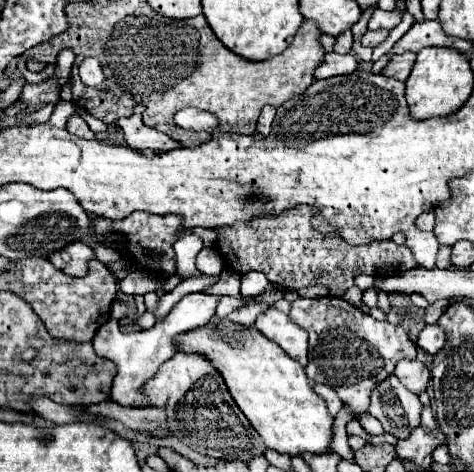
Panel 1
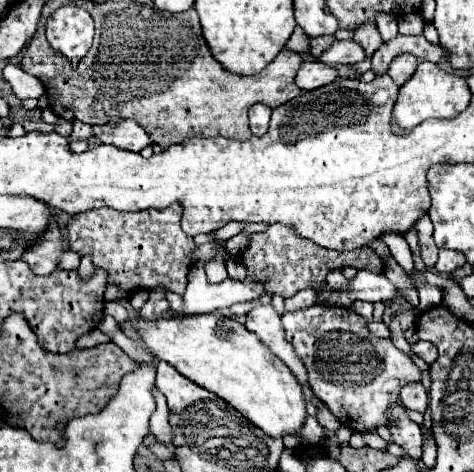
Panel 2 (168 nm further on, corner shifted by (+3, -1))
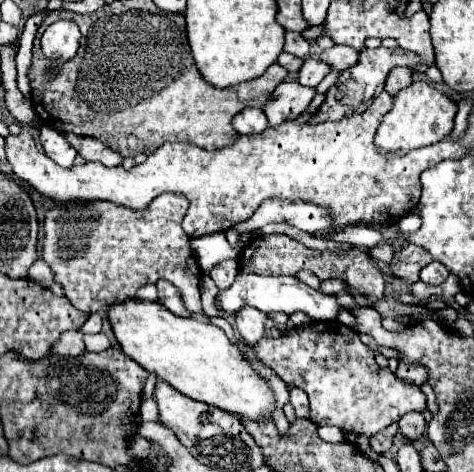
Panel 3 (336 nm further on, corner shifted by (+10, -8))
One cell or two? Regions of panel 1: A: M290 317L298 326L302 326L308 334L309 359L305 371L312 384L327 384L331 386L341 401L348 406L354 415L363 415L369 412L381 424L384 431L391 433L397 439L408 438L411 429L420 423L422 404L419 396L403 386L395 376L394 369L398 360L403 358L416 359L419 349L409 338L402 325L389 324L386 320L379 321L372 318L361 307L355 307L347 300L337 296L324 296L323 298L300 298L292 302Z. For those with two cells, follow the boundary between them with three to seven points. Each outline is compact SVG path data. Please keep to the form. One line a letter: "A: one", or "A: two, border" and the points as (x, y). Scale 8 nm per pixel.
A: two, border (393, 373), (388, 374), (370, 390), (368, 411)

